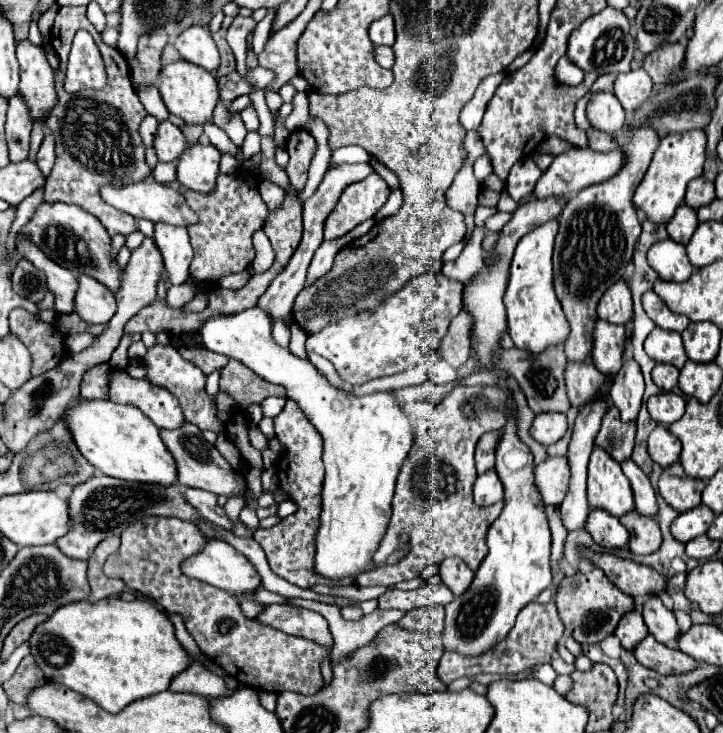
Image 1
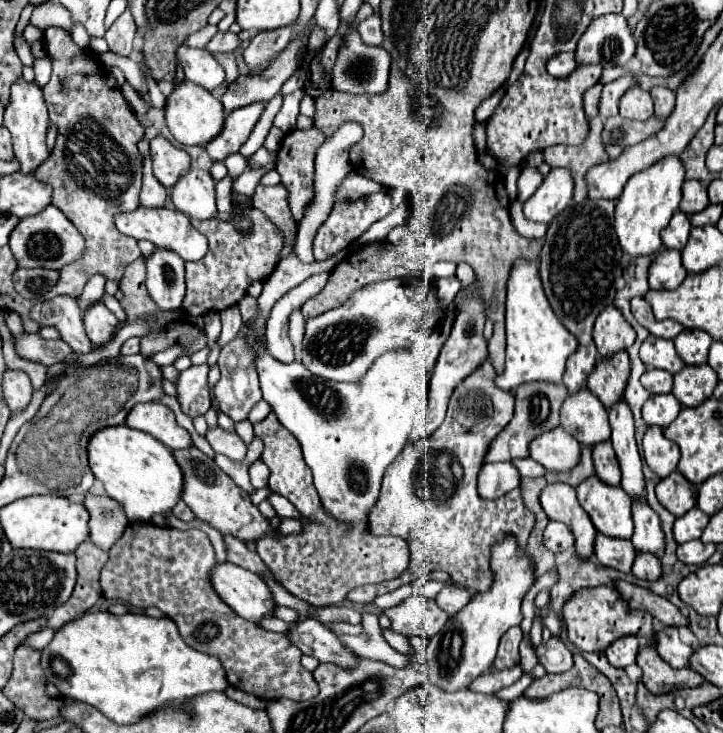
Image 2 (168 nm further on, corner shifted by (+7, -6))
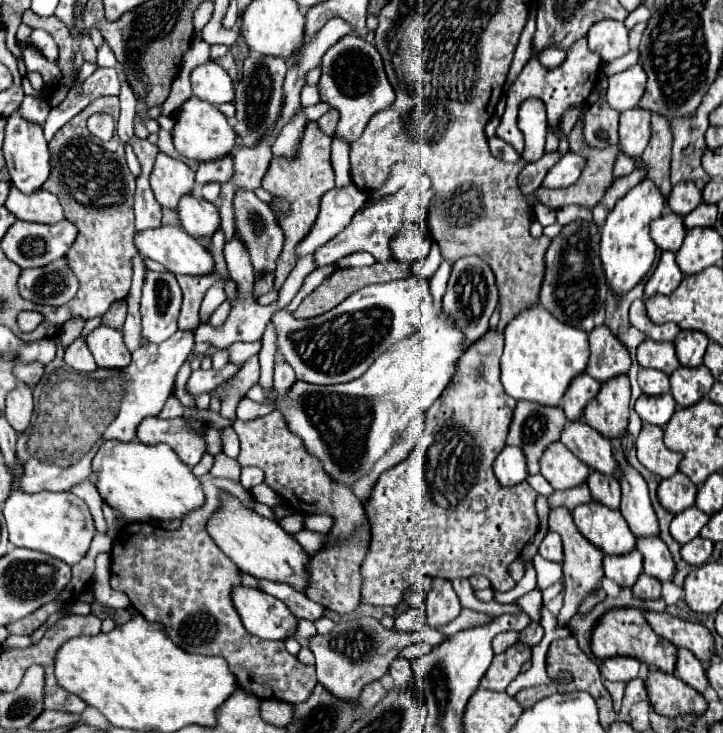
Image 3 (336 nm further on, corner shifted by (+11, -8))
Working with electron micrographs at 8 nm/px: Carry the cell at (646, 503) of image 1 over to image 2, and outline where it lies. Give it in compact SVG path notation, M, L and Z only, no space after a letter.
M633 503L633 545L637 551L645 553L651 551L655 555L663 553L665 541L663 541L663 531L659 523L659 515L651 509L649 503Z

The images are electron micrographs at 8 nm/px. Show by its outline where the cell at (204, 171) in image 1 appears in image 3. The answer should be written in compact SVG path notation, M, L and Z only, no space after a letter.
M187 195L179 203L179 219L183 229L193 237L211 237L221 227L219 211L213 203L197 199L195 195Z

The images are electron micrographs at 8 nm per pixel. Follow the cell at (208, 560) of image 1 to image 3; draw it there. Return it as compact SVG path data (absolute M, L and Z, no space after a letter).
M241 585L233 589L233 603L245 629L259 639L285 641L297 631L297 617L289 607L263 591Z

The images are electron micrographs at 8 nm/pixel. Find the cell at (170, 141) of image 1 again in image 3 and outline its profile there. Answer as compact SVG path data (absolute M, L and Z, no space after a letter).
M159 153L149 183L161 207L177 209L179 199L193 193L195 173L183 161Z

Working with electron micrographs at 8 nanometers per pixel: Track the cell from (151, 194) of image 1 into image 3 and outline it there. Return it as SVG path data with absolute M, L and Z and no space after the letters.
M161 225L157 229L149 229L149 231L141 231L135 235L135 247L141 251L143 257L155 259L159 261L167 271L175 273L175 275L191 275L191 277L201 277L201 275L209 275L215 269L213 257L211 253L191 235L187 235L181 227L173 227L173 225Z

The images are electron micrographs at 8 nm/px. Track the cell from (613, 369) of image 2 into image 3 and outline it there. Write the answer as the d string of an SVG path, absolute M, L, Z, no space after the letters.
M627 375L605 381L599 395L587 405L583 419L605 439L621 439L629 425L629 397Z

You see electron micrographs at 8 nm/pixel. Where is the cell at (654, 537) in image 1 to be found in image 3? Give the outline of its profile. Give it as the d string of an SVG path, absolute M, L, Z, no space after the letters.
M641 575L633 587L633 595L637 599L643 599L643 601L651 601L651 599L659 599L661 597L661 583L649 575Z

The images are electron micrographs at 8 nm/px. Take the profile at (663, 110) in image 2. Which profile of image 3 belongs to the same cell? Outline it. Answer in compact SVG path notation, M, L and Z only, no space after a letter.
M653 113L651 119L651 141L641 155L641 163L645 167L645 179L653 181L663 197L669 197L671 193L671 181L669 181L669 161L671 161L671 131L669 121L665 117Z

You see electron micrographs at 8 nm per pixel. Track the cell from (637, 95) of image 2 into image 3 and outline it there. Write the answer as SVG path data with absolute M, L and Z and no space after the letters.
M629 109L621 113L619 121L619 147L621 151L635 159L639 157L651 137L651 113L645 109Z

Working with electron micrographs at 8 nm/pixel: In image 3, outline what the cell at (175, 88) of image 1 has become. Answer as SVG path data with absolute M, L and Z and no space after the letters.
M191 97L179 109L175 119L177 119L177 123L173 129L173 143L175 143L175 149L187 159L193 159L199 163L201 161L217 161L217 159L231 155L237 147L235 129L229 125L225 115L217 107L213 107L211 103L205 103L197 97Z

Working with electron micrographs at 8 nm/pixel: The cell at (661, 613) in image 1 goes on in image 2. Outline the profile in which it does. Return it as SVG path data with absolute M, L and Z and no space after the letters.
M659 627L657 629L657 643L655 651L663 661L667 661L671 667L689 667L689 657L693 653L691 645L685 645L679 639L679 633L675 627Z

